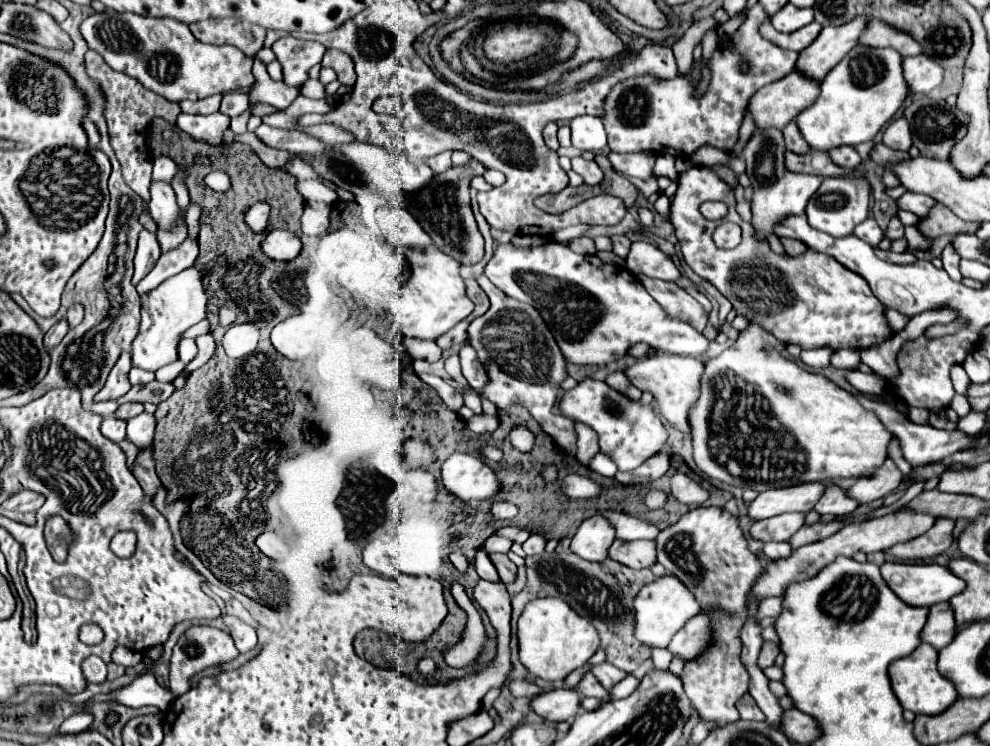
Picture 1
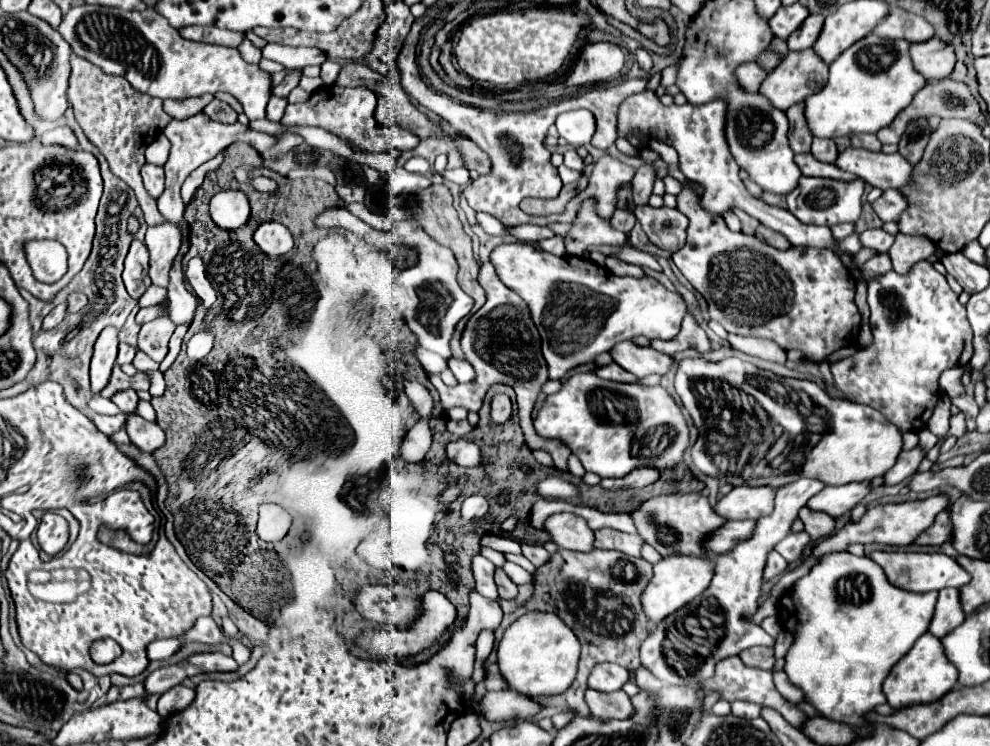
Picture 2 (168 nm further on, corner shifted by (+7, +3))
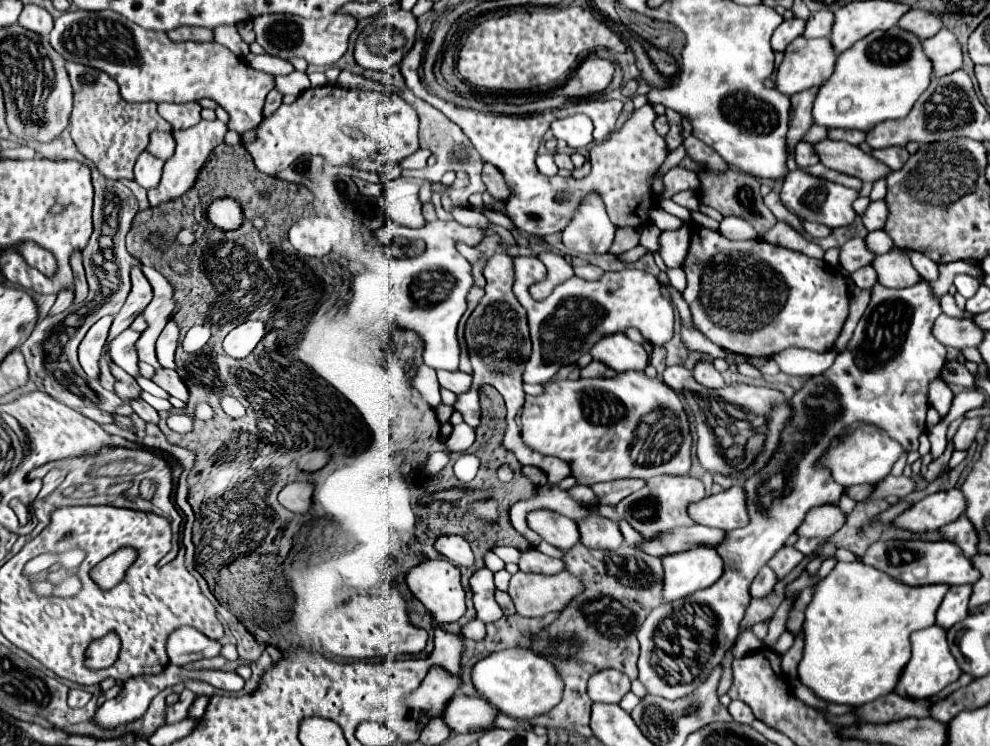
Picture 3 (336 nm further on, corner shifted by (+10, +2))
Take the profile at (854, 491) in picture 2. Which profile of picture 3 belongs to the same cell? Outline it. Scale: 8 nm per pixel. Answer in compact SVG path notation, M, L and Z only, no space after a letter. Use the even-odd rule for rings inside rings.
M815 507L815 511L807 513L807 519L797 529L797 535L827 541L835 531L843 527L843 523L845 517L839 507Z

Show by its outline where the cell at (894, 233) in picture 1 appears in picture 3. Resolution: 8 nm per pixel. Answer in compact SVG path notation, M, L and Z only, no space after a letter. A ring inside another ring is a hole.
M855 237L855 239L849 239L849 241L841 247L841 251L839 251L839 265L841 265L845 271L853 273L853 271L869 265L873 257L875 257L875 255L873 255L871 251L867 251L867 247L865 247L865 239Z

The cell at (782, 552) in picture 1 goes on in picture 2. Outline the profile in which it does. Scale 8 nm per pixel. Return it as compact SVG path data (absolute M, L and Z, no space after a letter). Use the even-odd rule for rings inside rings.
M772 550L768 554L768 562L766 562L766 568L764 568L764 580L770 580L770 578L782 574L786 568L788 568L788 562L776 550Z

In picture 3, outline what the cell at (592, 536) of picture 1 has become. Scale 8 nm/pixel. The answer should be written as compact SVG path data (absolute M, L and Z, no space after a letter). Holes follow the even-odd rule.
M537 509L527 515L527 525L541 535L547 543L555 545L561 551L571 549L575 543L579 543L579 529L573 519L567 519L555 511Z

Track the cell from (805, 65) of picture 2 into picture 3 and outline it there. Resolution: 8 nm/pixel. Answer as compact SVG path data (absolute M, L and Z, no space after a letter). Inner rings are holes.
M797 37L785 51L785 59L777 71L777 89L785 95L823 85L835 67L835 51L827 37Z

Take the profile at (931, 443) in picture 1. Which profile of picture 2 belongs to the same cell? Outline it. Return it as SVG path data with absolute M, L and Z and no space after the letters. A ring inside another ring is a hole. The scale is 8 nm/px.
M914 446L912 450L902 450L898 454L896 464L884 474L884 484L894 486L894 484L900 484L902 480L910 478L912 474L918 472L918 466L924 458L926 458L926 452L920 446Z

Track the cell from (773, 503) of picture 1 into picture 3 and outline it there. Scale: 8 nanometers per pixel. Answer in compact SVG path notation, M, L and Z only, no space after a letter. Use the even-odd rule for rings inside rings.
M733 485L717 495L703 497L697 503L687 505L689 517L705 527L717 527L721 531L731 531L747 525L747 507L743 499L743 487Z

